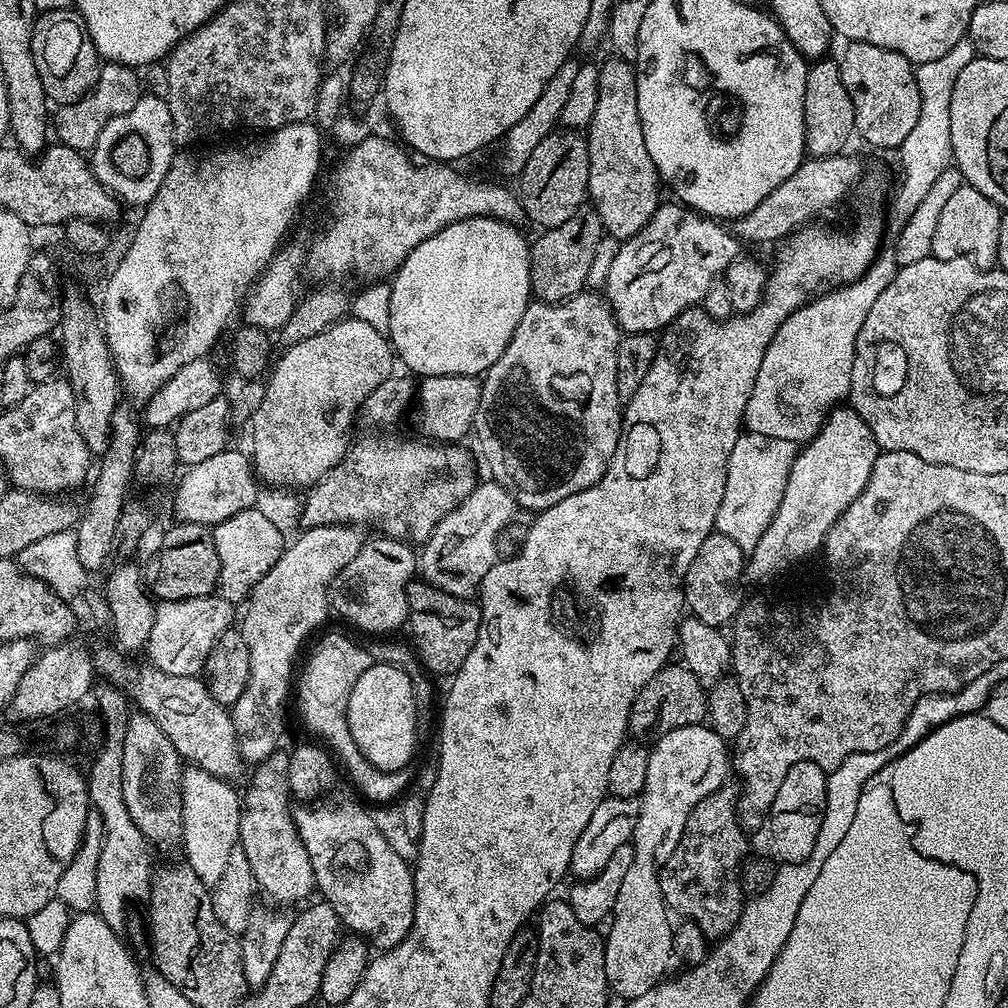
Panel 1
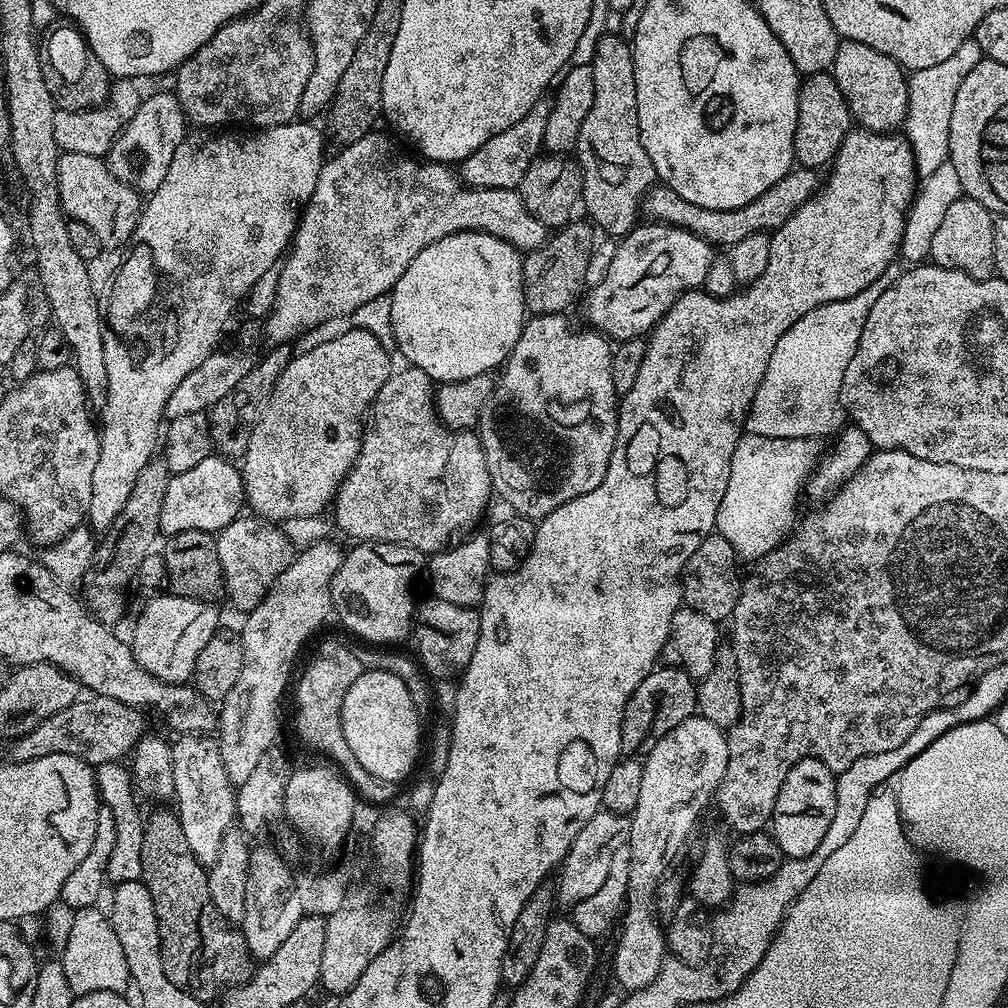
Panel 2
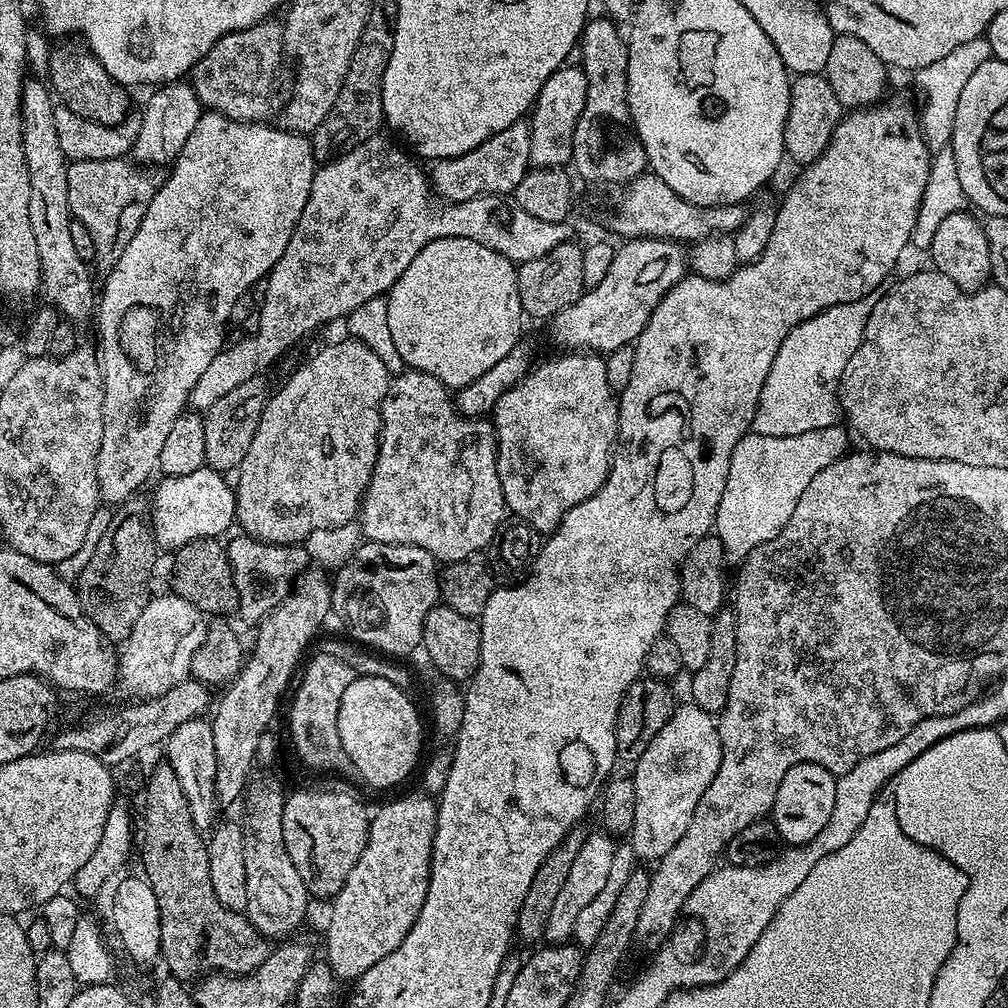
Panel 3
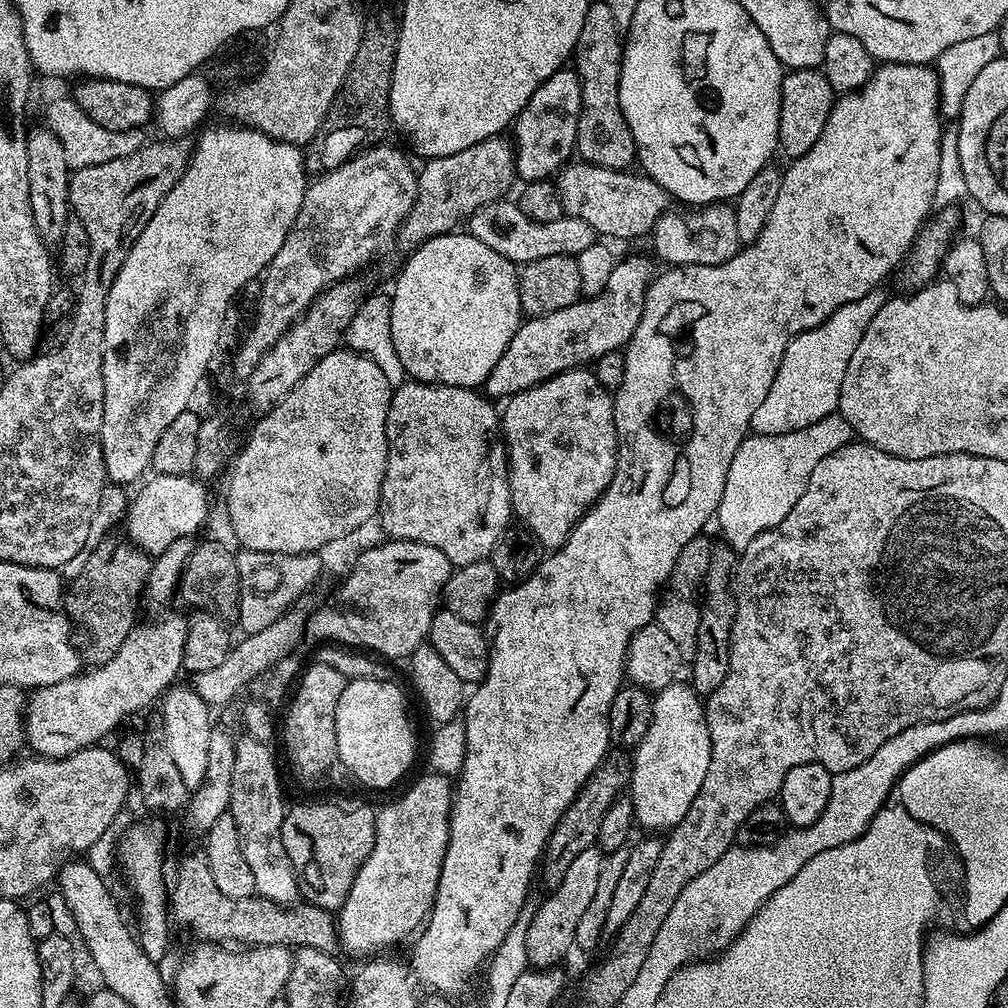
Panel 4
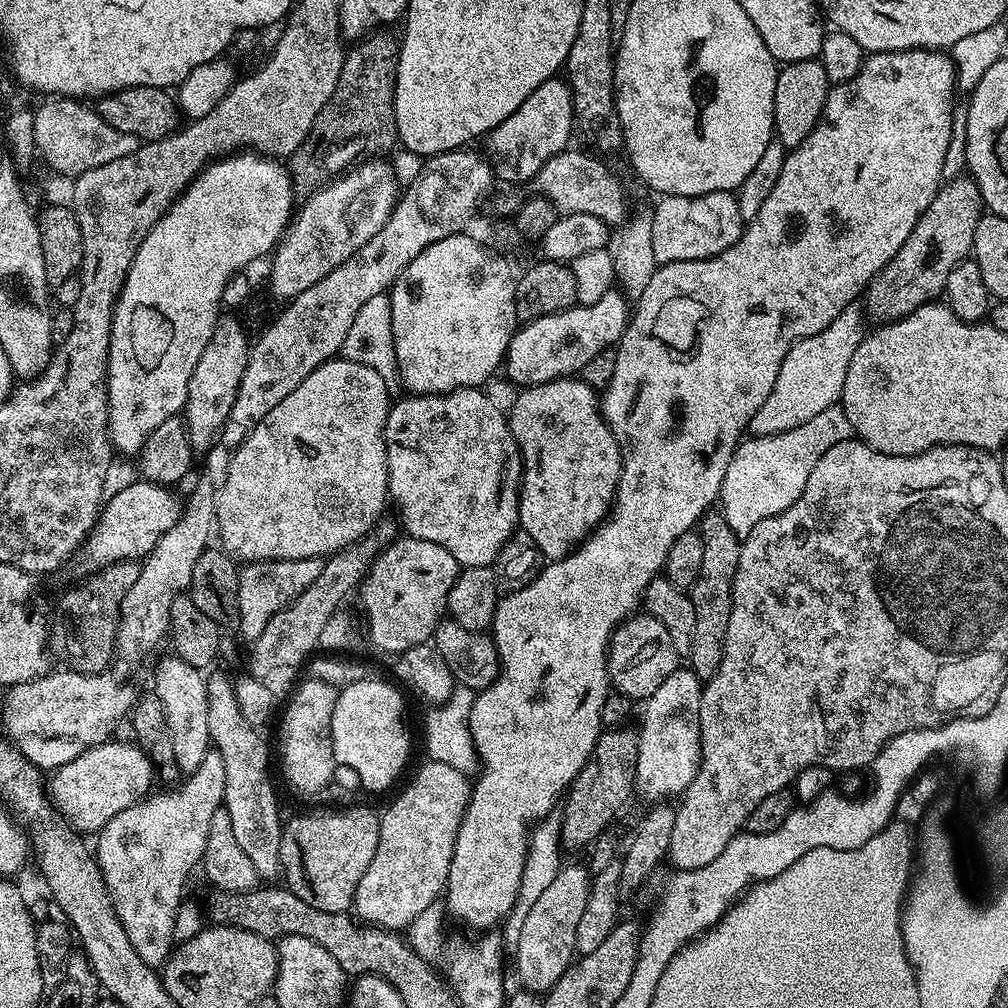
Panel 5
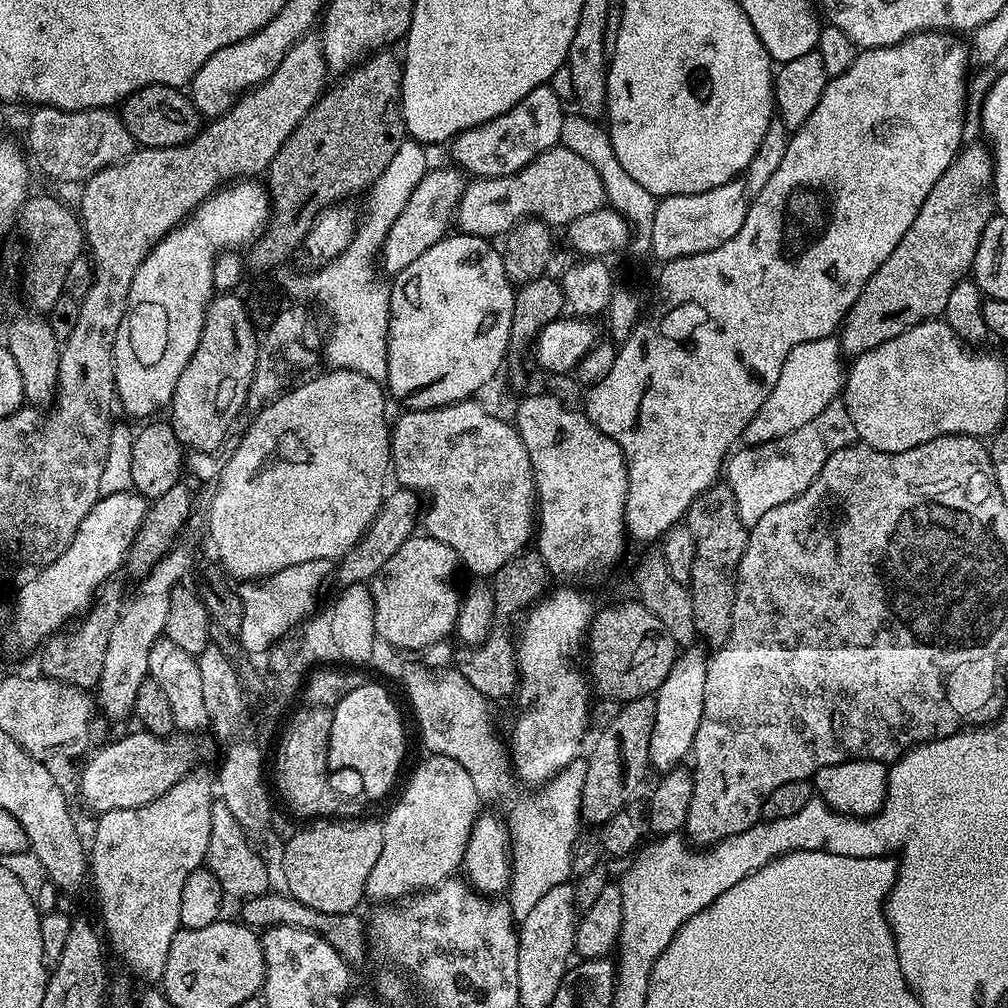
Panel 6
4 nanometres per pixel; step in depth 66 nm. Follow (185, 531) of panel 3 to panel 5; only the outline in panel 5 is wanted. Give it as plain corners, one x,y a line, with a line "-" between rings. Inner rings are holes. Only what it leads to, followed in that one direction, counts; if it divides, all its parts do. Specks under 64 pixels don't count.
136,478
133,484
120,488
105,499
100,517
88,539
82,545
82,557
88,570
99,570
116,560
139,561
154,550
156,543
182,513
182,500
171,487
151,484
149,480

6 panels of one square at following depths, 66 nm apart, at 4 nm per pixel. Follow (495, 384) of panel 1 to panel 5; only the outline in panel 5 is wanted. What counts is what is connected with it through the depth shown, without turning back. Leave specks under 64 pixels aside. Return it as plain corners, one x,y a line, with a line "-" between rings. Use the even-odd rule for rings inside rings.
582,378
534,384
519,394
521,396
512,404
512,412
507,413
512,436
520,448
522,465
519,527
530,534
545,561
561,560
573,548
583,544
608,519
620,481
620,443
604,421
597,389
590,387

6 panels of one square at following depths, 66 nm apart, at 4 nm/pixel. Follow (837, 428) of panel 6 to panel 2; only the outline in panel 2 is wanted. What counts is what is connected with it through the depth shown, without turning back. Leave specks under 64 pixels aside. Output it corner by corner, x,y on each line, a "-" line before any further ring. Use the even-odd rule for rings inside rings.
748,432
734,446
734,458
730,458
730,482
726,482
726,494
722,494
722,506
718,506
715,531
730,546
734,546
741,561
755,562
770,554
789,535
793,527
792,515
796,512
796,499
812,475
812,469
820,463
821,441
817,438
762,438

